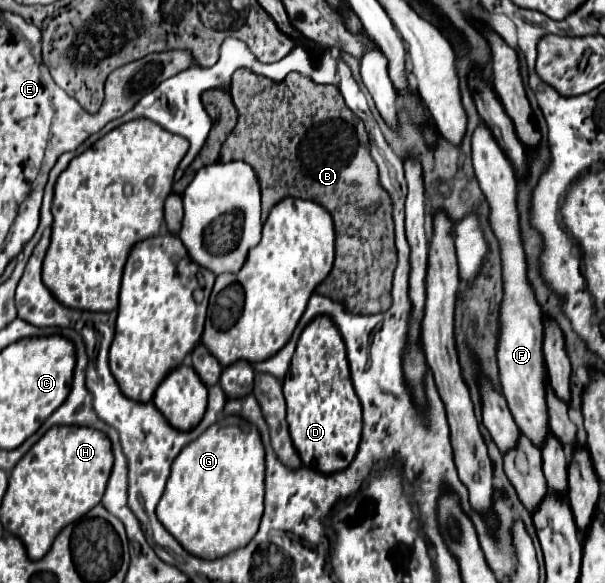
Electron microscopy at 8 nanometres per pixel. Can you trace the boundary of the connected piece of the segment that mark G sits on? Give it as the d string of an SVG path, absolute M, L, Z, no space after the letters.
M224 416L202 432L172 462L156 514L162 526L194 556L222 558L246 546L264 510L264 446L258 428L240 416Z

